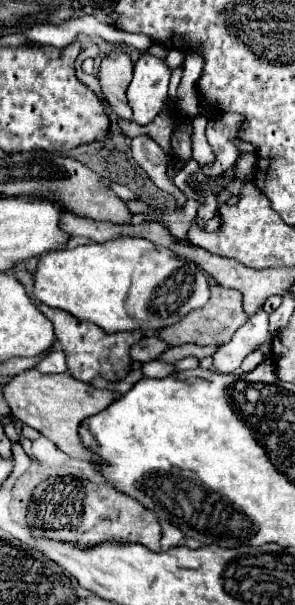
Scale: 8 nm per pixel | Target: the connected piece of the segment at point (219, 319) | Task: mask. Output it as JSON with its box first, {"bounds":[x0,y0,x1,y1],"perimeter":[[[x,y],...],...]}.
{"bounds":[160,284,248,346],"perimeter":[[[210,284],[210,300],[204,308],[192,310],[190,314],[186,314],[180,322],[164,328],[160,332],[160,338],[170,344],[170,346],[180,346],[180,344],[198,344],[198,346],[208,346],[208,344],[226,344],[234,332],[248,320],[248,316],[242,310],[242,296],[236,290],[218,286],[218,284]]]}

